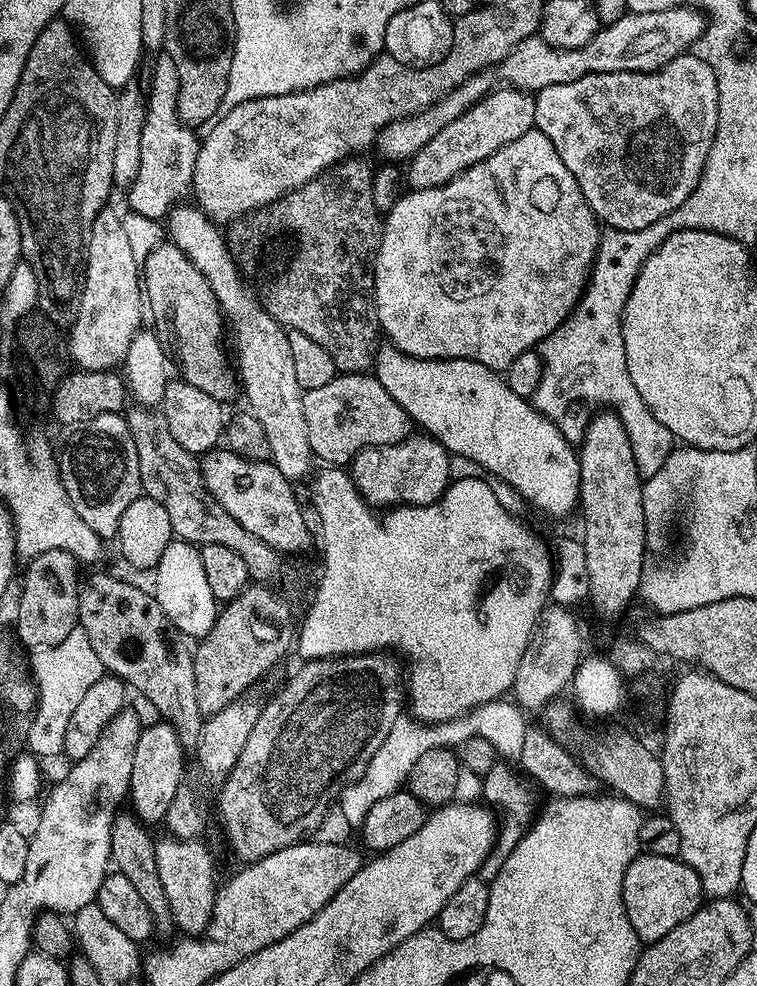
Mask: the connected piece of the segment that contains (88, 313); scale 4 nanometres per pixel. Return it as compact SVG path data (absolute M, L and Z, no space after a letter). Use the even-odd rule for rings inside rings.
M105 208L95 218L88 235L84 289L76 320L68 334L71 361L87 372L109 371L121 365L130 339L141 329L142 314L144 298L139 261L130 250L121 215Z

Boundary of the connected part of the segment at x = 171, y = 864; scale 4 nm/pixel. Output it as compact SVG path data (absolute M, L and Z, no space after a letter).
M175 838L157 839L156 861L158 862L158 878L162 878L162 890L166 890L166 902L168 903L168 916L178 927L181 933L190 936L199 936L206 930L206 926L212 917L214 902L216 901L216 890L218 880L212 877L212 862L206 849L200 845L199 839L177 840Z

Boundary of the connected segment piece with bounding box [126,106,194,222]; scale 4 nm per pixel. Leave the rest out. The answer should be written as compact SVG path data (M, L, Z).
M147 107L141 134L141 166L137 180L126 192L130 206L128 208L143 218L163 221L168 213L182 202L182 194L191 193L194 164L190 164L190 156L180 156L182 148L176 148L176 132L185 132L182 125L179 121L176 128L168 124L162 126L162 108Z

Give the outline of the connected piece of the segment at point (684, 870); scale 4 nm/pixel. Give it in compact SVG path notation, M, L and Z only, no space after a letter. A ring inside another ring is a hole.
M635 856L622 878L621 898L634 934L645 945L661 940L674 926L690 918L705 899L704 887L692 867L675 856Z

